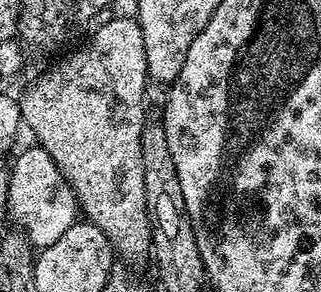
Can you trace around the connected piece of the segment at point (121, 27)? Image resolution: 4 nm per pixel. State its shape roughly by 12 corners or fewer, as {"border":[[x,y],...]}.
{"border":[[92,29],[19,96],[122,261],[148,257],[147,54]]}

